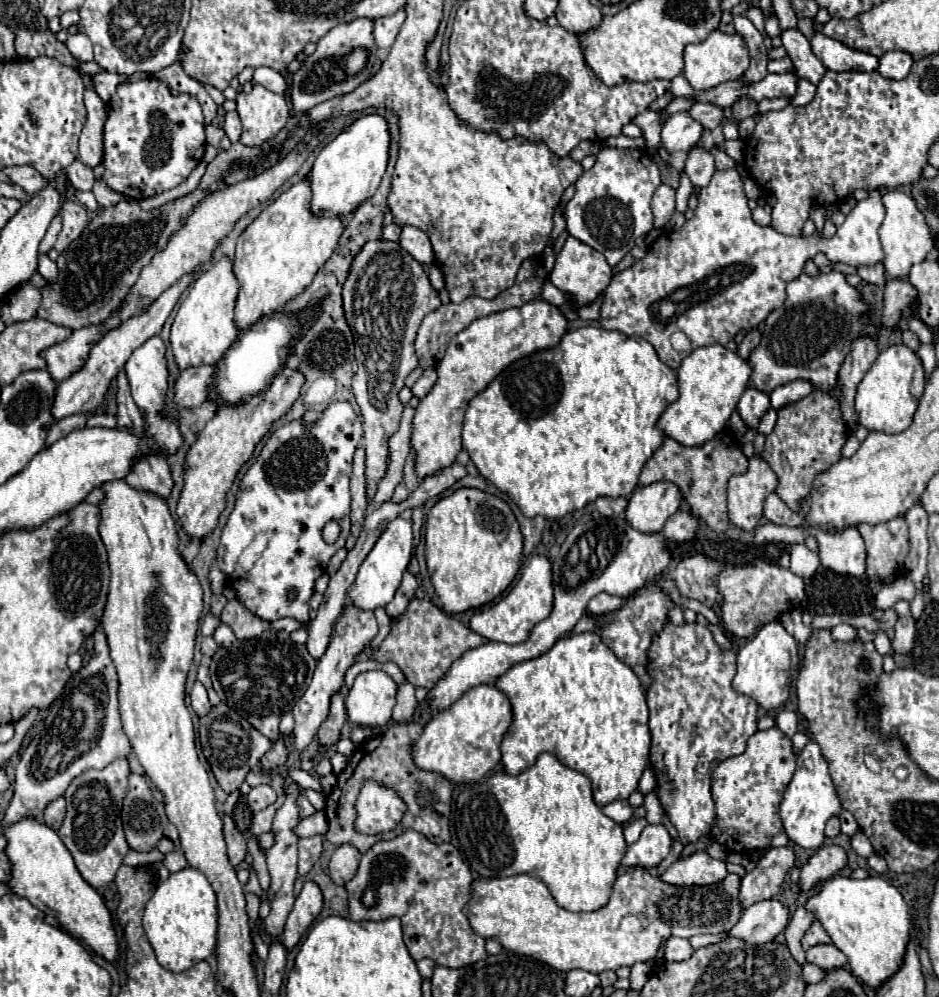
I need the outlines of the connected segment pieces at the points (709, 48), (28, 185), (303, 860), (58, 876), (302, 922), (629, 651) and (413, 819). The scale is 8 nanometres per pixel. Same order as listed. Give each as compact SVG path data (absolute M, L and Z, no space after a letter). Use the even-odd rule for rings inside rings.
M715 30L709 34L705 42L699 44L689 44L685 48L685 66L683 66L683 76L689 80L689 84L695 90L709 90L713 86L719 86L721 82L735 80L743 76L743 72L749 66L749 50L747 44L739 34L723 34L721 30Z
M5 166L3 172L9 176L11 182L15 182L19 188L23 188L27 194L35 194L41 188L49 184L47 178L43 178L35 168L31 166Z
M311 836L299 840L299 874L305 876L319 860L323 850L323 836Z
M23 818L21 822L5 828L3 834L9 840L5 854L13 864L9 882L13 892L21 898L27 898L41 912L51 912L47 916L59 914L61 928L67 930L75 940L93 948L107 962L117 962L119 942L113 928L111 912L105 906L103 898L97 894L97 890L81 878L71 852L61 842L57 832L37 818Z
M305 882L303 890L297 896L295 906L293 906L293 910L287 918L285 932L283 932L283 938L281 938L281 942L287 950L297 946L297 942L301 940L305 930L319 916L321 908L323 908L323 894L321 894L319 886L315 882Z
M653 582L635 590L635 594L631 594L623 602L623 606L619 606L619 610L613 610L611 614L587 614L595 618L595 622L599 622L599 630L595 630L595 634L599 634L609 650L637 674L643 690L651 686L651 676L647 674L647 650L651 646L651 638L669 622L669 610L673 606L675 602L667 598L667 594L663 594L663 590L659 590L659 586L655 586Z
M407 722L407 724L391 724L387 730L383 730L381 734L365 740L355 754L349 758L347 768L339 774L337 778L337 786L333 788L333 792L327 796L327 806L325 806L325 814L327 814L327 822L329 822L329 830L325 832L325 840L329 840L333 846L341 846L341 844L351 844L355 846L361 854L365 854L375 842L379 840L391 840L395 836L399 836L405 830L415 830L421 832L423 836L427 836L433 842L445 842L449 840L449 816L451 816L451 784L445 776L435 774L435 772L423 772L413 764L411 758L411 744L419 738L419 734L423 732L423 726L415 724L415 722ZM365 780L377 780L385 786L391 786L393 790L397 790L397 794L405 800L407 804L407 812L401 820L401 824L387 832L387 834L377 834L373 838L367 838L363 834L359 834L353 828L355 822L355 800L357 794L363 786Z

